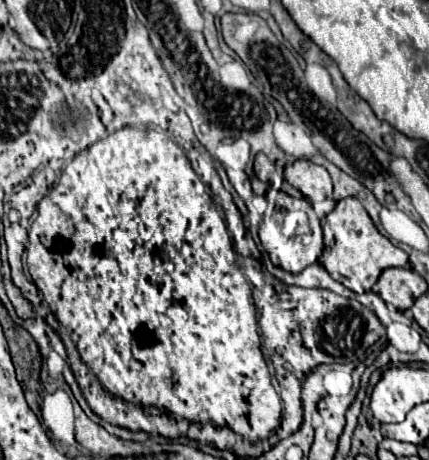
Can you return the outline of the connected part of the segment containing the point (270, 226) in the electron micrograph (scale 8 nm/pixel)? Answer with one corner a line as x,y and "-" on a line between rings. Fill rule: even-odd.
284,191
278,193
276,201
274,201
274,207
270,207
260,223
260,241
262,241
262,247
264,251
270,255
270,261
276,265
276,267
282,267
284,271
290,271
290,273
298,273
298,271
304,271
310,263
316,263
324,251
324,237
322,237
322,225
320,225
320,219
318,215
314,213
312,209
312,203
308,199
298,199
298,197
292,197
292,195
286,195
-
288,211
304,211
308,215
308,233
300,235
300,237
288,237
288,233
284,233
284,217

